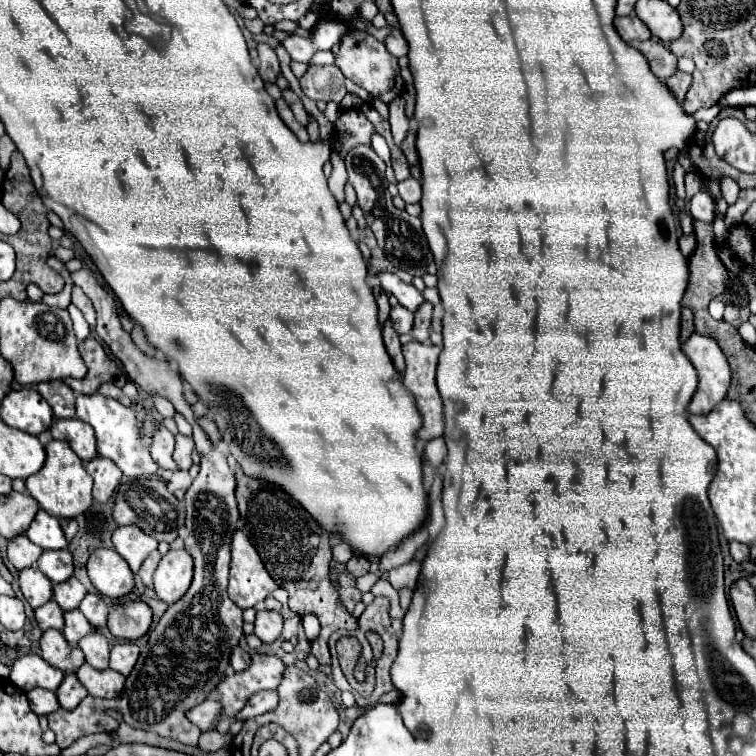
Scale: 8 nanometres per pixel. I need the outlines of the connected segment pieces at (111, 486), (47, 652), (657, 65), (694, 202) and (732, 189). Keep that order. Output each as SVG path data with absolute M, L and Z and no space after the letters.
M97 457L89 463L85 463L85 469L95 481L93 499L99 503L107 503L123 477L121 469L117 469L117 465L113 465L113 461L105 461L105 457Z
M49 629L43 633L41 653L49 665L53 665L61 671L77 671L85 663L81 649L77 645L67 643L63 633L57 629Z
M649 39L649 41L633 41L631 45L645 55L653 75L659 81L665 81L667 77L671 77L677 71L677 57L661 43Z
M705 181L705 187L709 189L709 193L701 191L695 197L691 197L689 211L691 211L693 219L703 221L703 223L711 223L713 221L713 203L719 199L719 187L709 185L709 181Z
M725 177L725 179L721 181L721 193L723 193L723 197L727 199L727 203L733 205L733 203L736 203L737 197L739 197L739 185L737 185L733 179Z

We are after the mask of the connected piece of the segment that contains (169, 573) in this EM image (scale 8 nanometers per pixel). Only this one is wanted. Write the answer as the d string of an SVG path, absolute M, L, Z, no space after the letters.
M185 549L179 551L169 551L155 575L153 575L153 583L155 583L155 593L159 599L163 599L167 605L173 605L175 601L179 601L193 579L193 559Z

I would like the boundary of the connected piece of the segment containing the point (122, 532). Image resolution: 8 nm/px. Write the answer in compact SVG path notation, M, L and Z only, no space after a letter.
M135 525L119 527L117 533L113 533L113 545L115 551L129 563L133 573L137 573L147 555L157 549L157 541L147 533L141 533Z

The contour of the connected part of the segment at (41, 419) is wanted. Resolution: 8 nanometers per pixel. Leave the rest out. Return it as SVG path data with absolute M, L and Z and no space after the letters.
M19 389L9 391L1 401L1 419L29 435L39 435L49 429L53 413L49 403L35 389Z

